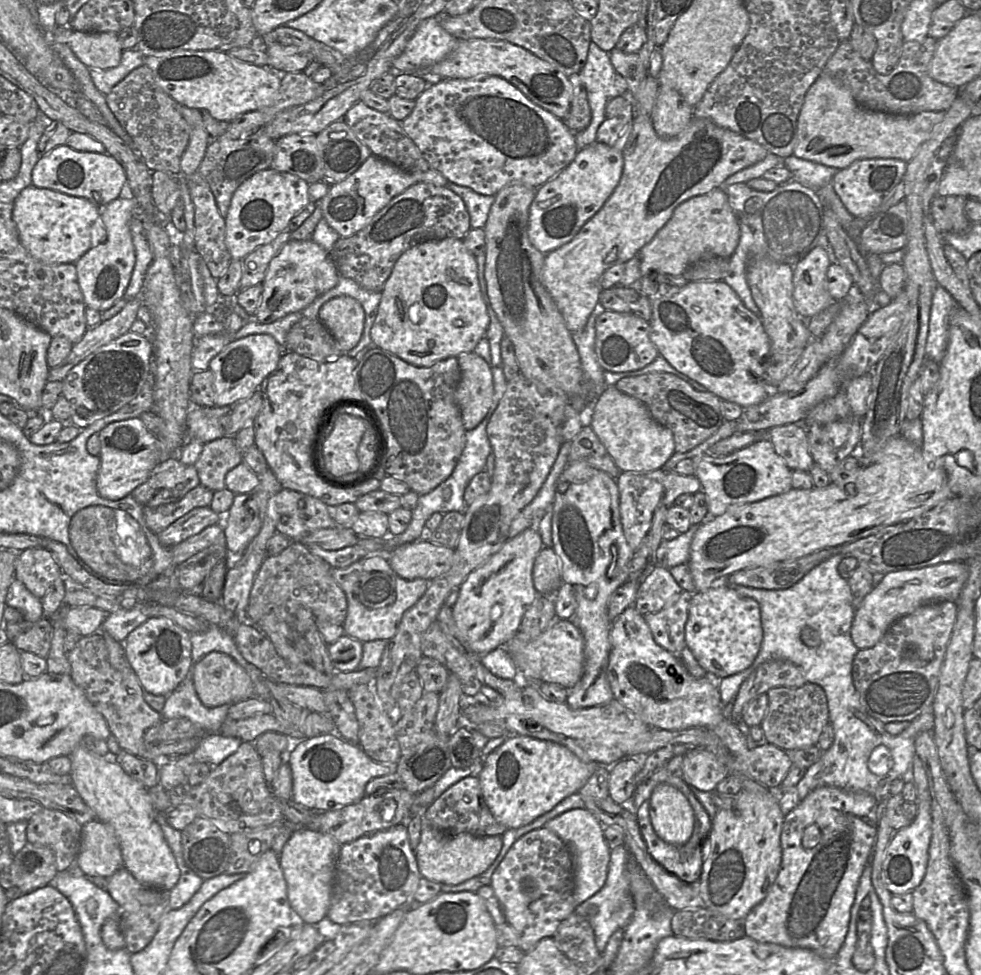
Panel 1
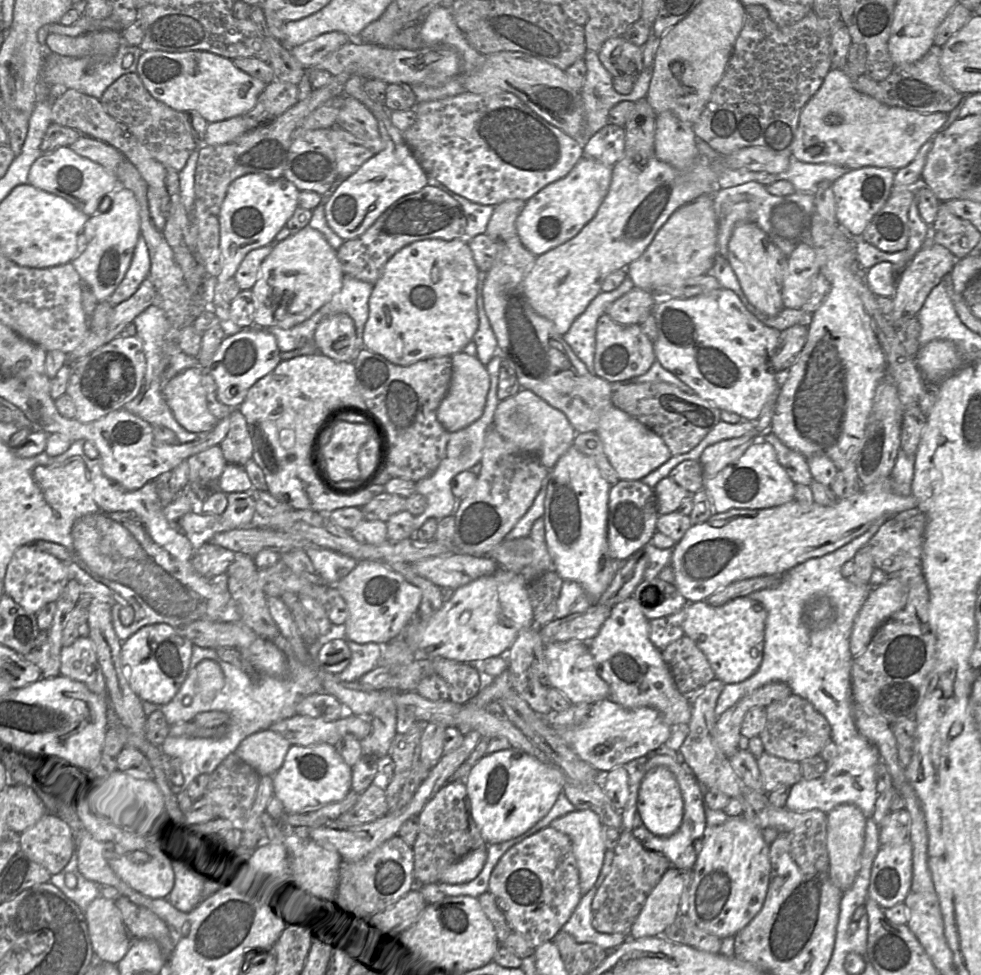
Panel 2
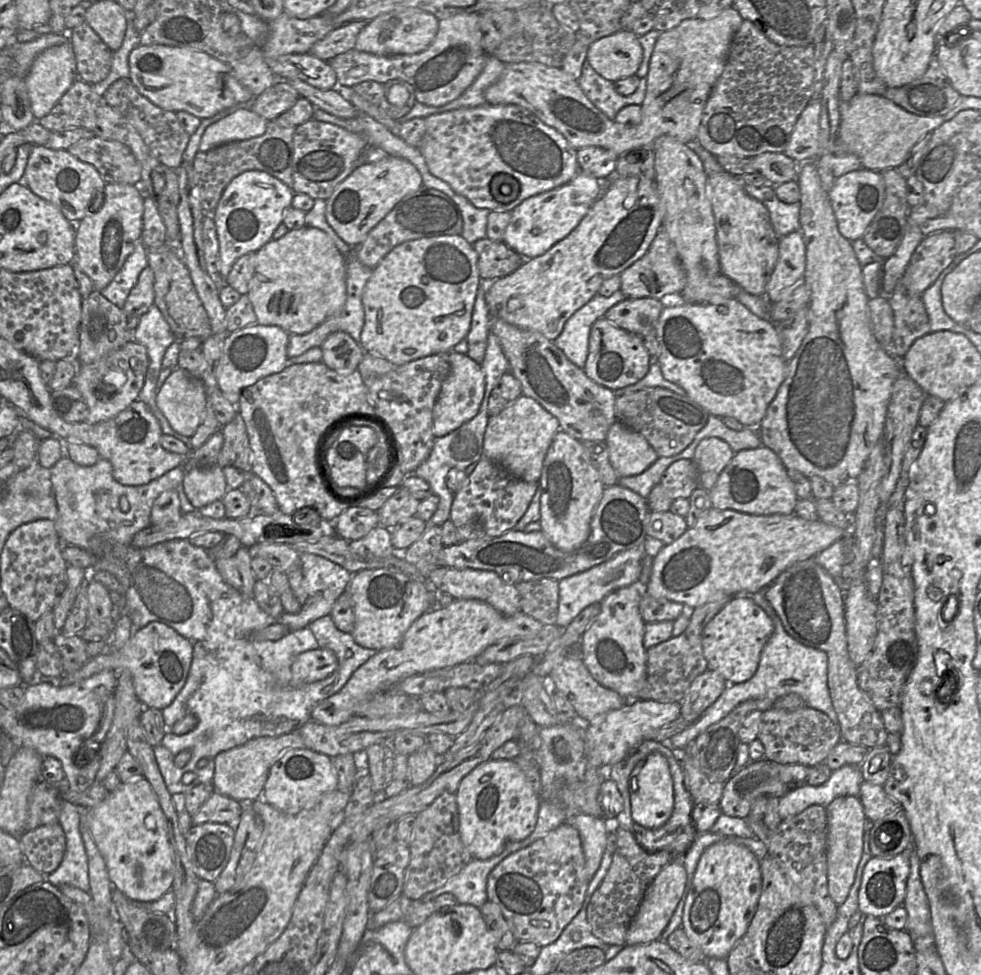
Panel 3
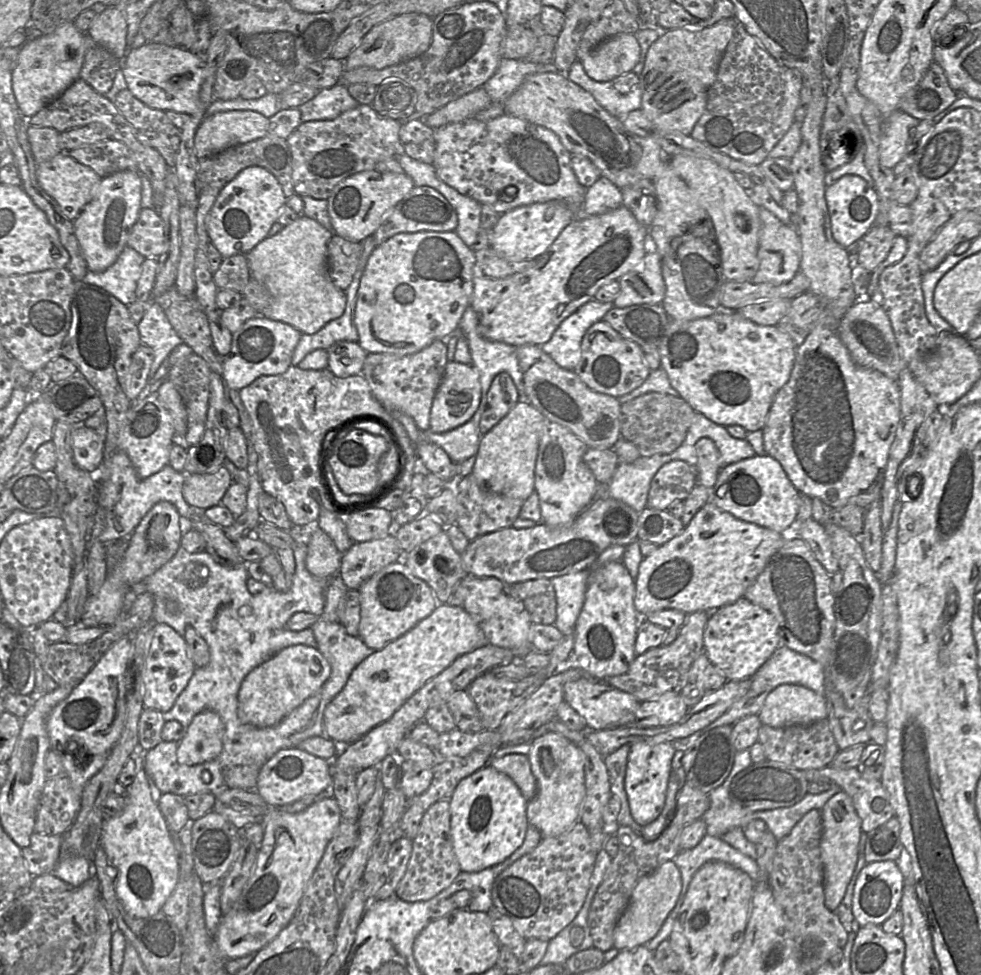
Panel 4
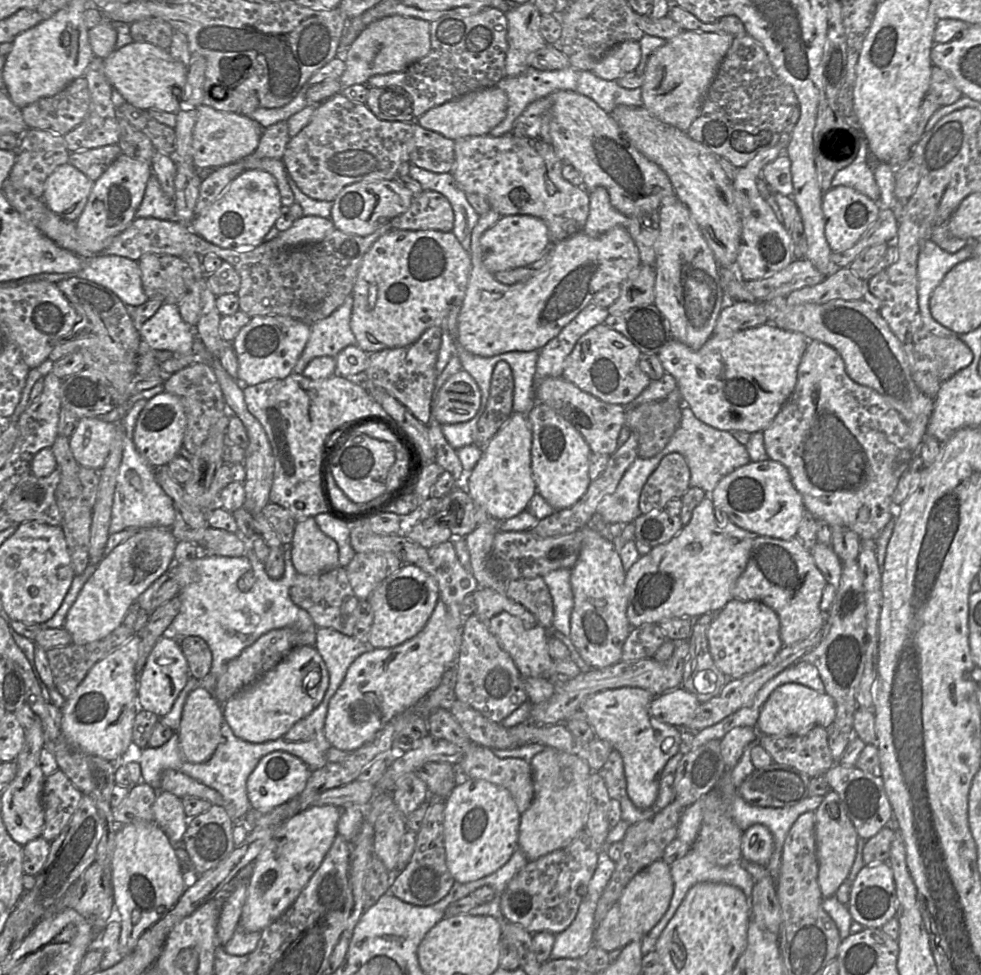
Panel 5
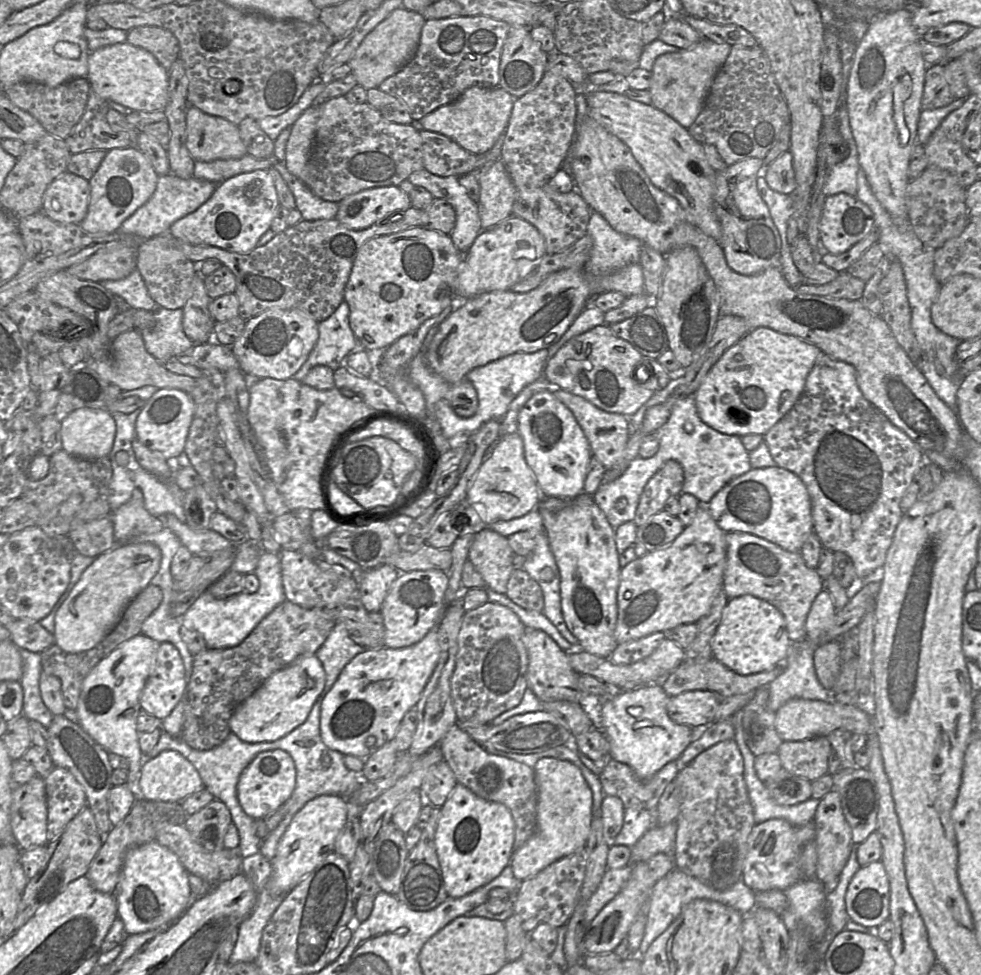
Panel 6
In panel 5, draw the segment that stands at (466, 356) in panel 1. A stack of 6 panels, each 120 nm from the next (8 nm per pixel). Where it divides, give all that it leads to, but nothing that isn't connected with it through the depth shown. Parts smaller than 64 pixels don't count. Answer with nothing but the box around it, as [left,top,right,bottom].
[431,369,481,425]

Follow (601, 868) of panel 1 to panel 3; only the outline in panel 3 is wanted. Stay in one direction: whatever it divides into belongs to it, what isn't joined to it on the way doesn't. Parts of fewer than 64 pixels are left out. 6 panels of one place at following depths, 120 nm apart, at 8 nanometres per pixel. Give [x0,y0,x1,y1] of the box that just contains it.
[565,814,607,880]

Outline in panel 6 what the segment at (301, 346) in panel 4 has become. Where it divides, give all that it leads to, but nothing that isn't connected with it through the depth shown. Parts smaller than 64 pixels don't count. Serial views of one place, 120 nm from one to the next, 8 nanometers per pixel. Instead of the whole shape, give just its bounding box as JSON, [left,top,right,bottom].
[293,301,359,381]

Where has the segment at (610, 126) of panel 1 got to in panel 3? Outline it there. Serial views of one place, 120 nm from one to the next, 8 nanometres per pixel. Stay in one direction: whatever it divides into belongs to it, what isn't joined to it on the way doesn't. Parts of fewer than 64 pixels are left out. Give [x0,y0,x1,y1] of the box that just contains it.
[577,147,618,180]

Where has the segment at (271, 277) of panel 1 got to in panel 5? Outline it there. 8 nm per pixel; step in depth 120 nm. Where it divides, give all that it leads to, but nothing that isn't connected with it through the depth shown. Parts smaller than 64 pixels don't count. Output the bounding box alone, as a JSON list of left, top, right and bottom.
[278,216,335,245]

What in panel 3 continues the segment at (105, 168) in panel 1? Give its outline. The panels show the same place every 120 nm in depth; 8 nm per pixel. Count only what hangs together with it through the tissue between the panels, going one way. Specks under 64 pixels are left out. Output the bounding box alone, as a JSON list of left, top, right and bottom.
[22,145,106,232]

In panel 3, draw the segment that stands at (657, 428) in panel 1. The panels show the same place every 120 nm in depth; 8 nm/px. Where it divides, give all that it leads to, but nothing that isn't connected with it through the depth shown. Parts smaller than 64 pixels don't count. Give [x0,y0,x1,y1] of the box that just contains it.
[605,421,659,477]

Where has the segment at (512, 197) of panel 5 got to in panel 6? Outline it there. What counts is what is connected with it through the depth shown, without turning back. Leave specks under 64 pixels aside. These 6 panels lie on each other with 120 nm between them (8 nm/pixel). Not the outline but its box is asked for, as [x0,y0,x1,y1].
[512,183,592,254]

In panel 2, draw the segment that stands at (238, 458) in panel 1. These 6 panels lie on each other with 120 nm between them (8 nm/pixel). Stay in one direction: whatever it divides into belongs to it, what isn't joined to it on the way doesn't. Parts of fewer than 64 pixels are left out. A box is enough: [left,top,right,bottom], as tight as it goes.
[187,445,227,499]

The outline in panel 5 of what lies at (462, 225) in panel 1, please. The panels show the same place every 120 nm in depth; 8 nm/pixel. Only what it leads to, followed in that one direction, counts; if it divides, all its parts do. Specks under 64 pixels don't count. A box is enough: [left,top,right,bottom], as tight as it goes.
[390,191,454,232]

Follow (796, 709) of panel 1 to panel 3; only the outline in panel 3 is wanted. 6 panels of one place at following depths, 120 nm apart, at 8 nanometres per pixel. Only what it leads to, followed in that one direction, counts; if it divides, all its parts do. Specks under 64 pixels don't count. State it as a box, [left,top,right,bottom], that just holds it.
[758,706,842,767]

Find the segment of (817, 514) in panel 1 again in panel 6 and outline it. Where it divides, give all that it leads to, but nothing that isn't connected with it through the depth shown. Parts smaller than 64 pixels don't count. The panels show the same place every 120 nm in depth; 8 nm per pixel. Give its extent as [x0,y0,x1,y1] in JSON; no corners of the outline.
[614,505,726,644]

